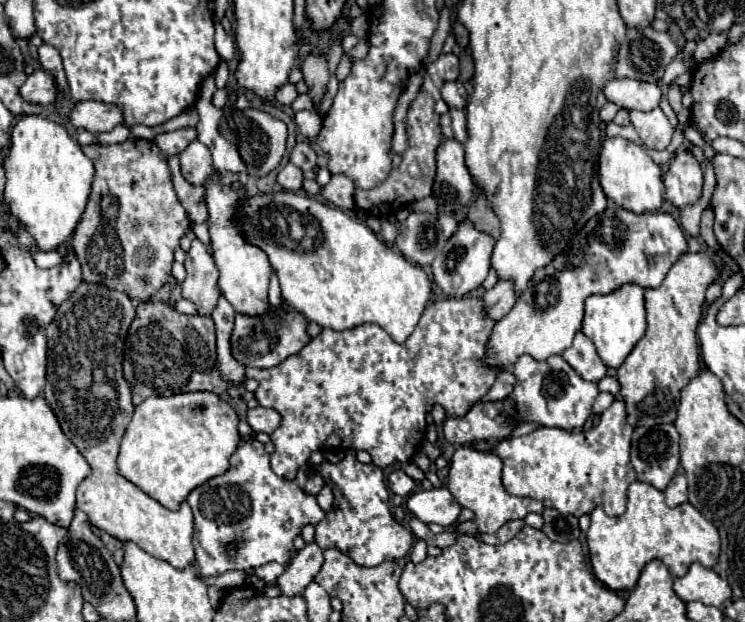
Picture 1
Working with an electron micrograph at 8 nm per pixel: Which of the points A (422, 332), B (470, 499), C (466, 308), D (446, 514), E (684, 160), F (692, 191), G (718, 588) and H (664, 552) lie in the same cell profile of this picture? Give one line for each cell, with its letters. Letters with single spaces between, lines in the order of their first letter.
A C
B
D
E F
G
H

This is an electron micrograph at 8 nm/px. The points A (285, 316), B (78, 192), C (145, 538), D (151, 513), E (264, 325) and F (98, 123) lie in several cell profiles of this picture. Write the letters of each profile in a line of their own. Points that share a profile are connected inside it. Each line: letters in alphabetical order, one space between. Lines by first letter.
A E
B
C D
F

